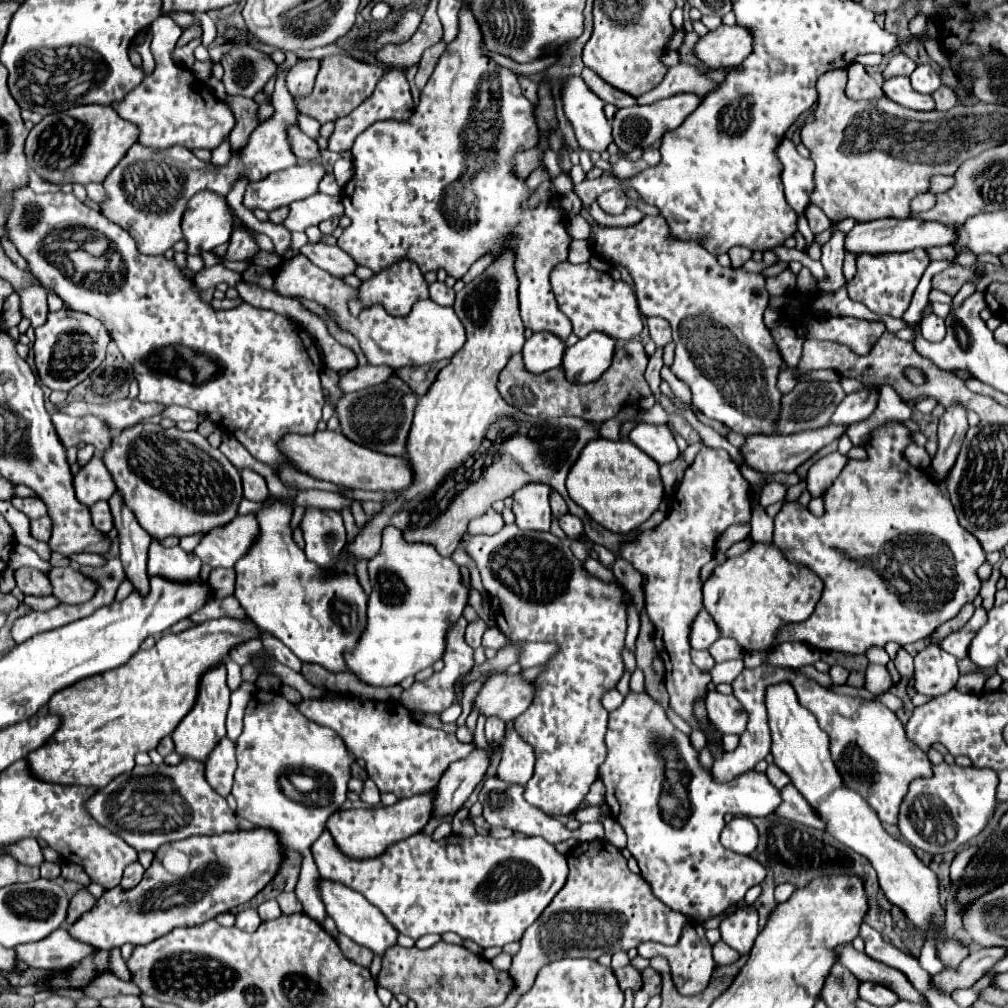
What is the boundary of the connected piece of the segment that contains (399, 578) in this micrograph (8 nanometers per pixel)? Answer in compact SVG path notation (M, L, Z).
M396 528L384 530L380 556L368 564L368 574L372 582L368 628L356 650L344 658L362 682L394 686L444 656L446 634L460 620L470 588L464 586L460 568L450 558L442 558L430 544L404 544Z

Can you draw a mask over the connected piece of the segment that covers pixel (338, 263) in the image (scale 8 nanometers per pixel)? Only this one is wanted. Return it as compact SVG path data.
M304 244L300 248L300 254L304 254L312 264L318 268L330 272L332 276L346 276L352 274L356 268L356 262L338 246L328 246L328 244Z

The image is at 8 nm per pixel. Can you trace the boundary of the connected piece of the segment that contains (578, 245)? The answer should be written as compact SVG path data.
M572 240L568 250L568 262L572 264L585 263L590 260L592 252L590 252L590 246L588 240Z

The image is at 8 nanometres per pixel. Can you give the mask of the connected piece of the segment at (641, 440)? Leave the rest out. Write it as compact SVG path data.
M638 424L628 436L638 448L642 448L658 464L668 464L678 458L678 446L668 426Z

